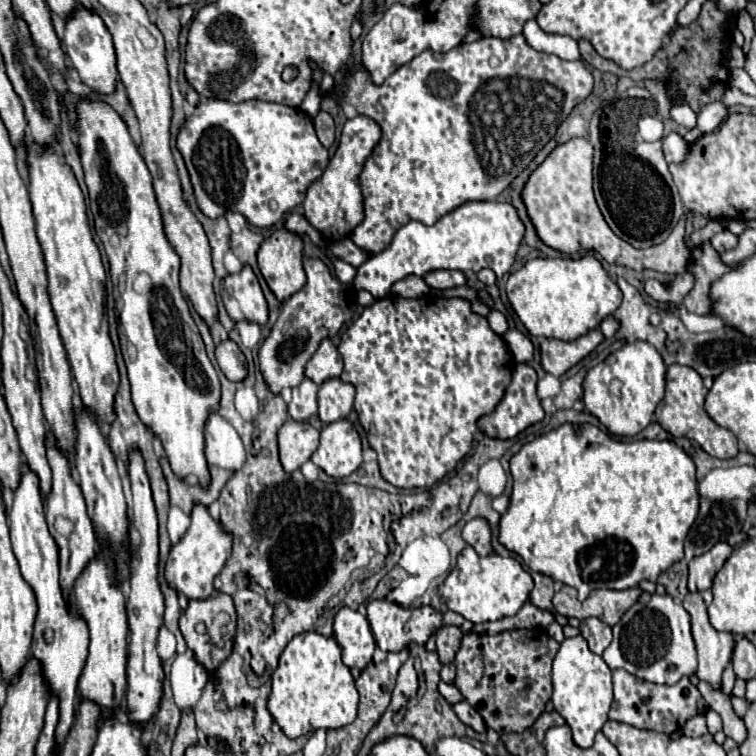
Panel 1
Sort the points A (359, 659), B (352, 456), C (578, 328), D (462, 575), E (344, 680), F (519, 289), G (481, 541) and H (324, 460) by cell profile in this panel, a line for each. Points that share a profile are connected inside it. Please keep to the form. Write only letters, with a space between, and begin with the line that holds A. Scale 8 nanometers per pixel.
A
B H
C F
D
E
G

